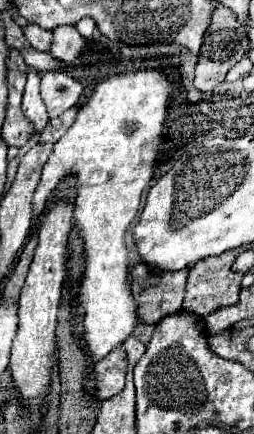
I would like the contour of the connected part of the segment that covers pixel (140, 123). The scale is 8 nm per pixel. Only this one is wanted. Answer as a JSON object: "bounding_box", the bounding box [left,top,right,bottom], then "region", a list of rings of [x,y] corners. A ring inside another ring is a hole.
{"bounding_box":[34,69,172,359],"region":[[[140,69],[132,73],[118,73],[100,81],[88,99],[88,103],[78,111],[72,127],[58,139],[50,159],[42,169],[42,179],[34,193],[34,217],[38,217],[38,203],[46,203],[50,193],[56,189],[64,175],[78,175],[78,193],[76,193],[76,211],[74,219],[82,231],[86,245],[86,273],[80,285],[78,301],[82,305],[82,339],[92,355],[98,359],[108,355],[114,347],[122,345],[138,325],[138,303],[130,289],[130,271],[128,271],[128,247],[124,233],[134,221],[140,195],[154,177],[156,157],[162,143],[162,129],[166,123],[166,113],[172,97],[172,81],[160,69]]]}

